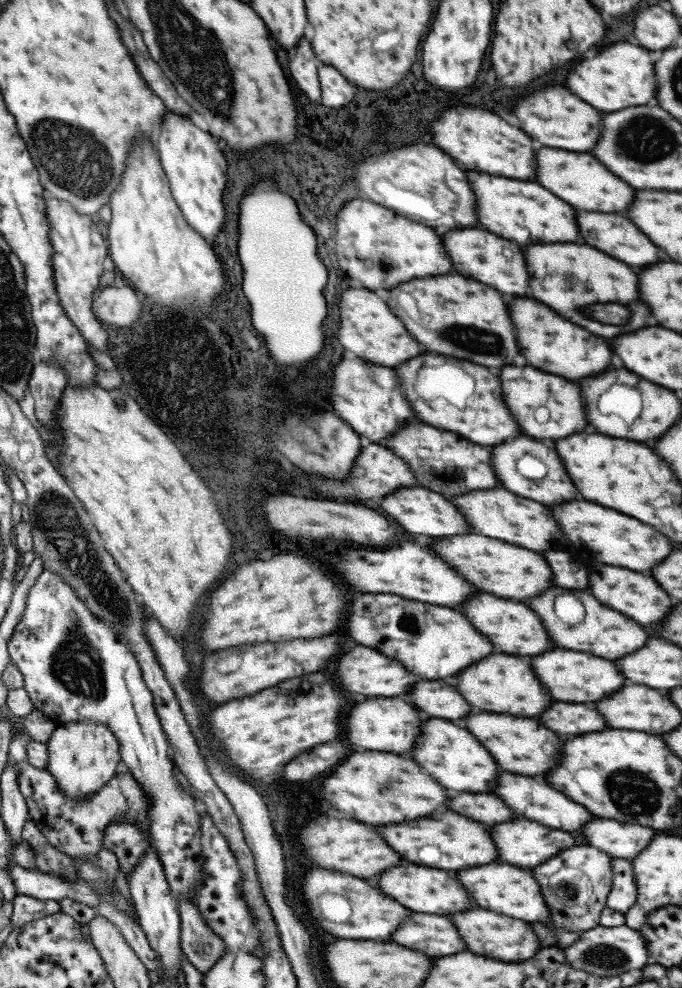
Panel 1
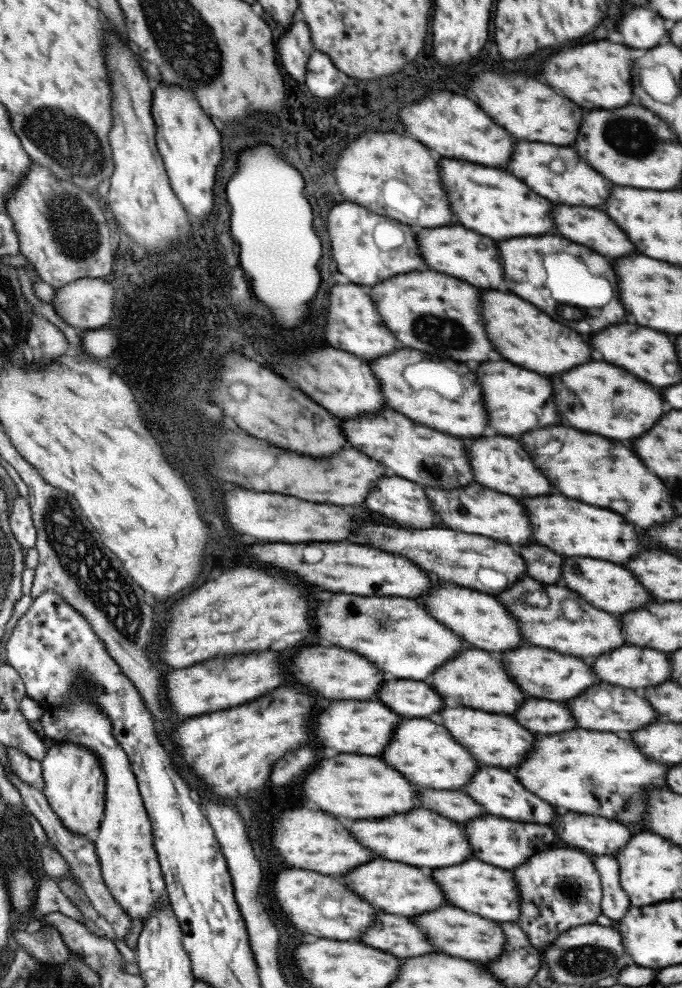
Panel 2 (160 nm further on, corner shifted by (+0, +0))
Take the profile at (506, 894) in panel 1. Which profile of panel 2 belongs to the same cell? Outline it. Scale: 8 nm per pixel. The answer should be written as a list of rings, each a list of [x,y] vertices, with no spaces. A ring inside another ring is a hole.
[[[467,860],[459,866],[437,868],[431,872],[431,878],[439,882],[445,900],[455,908],[467,910],[471,914],[479,914],[481,918],[491,918],[497,923],[513,922],[519,916],[518,890],[515,890],[515,881],[511,878],[511,872],[507,870],[493,868],[479,860]]]

